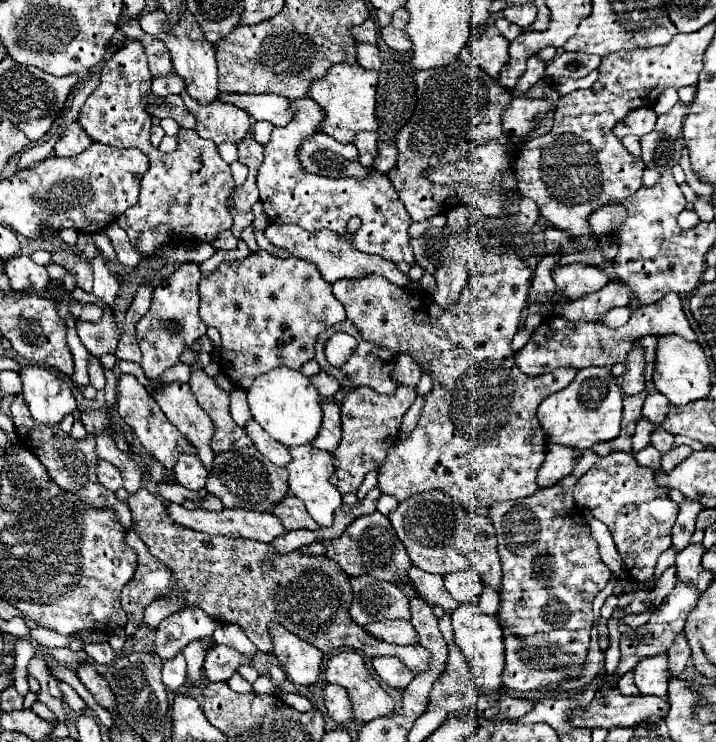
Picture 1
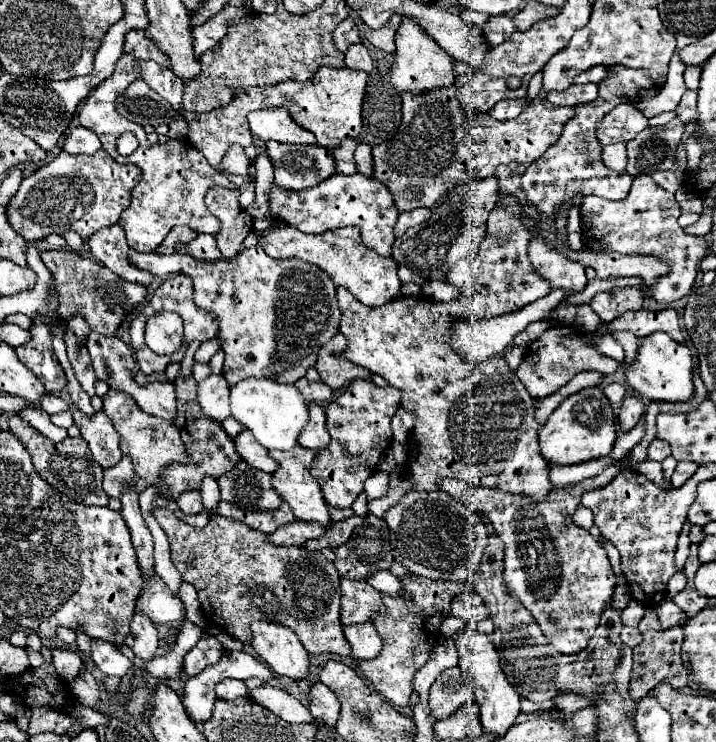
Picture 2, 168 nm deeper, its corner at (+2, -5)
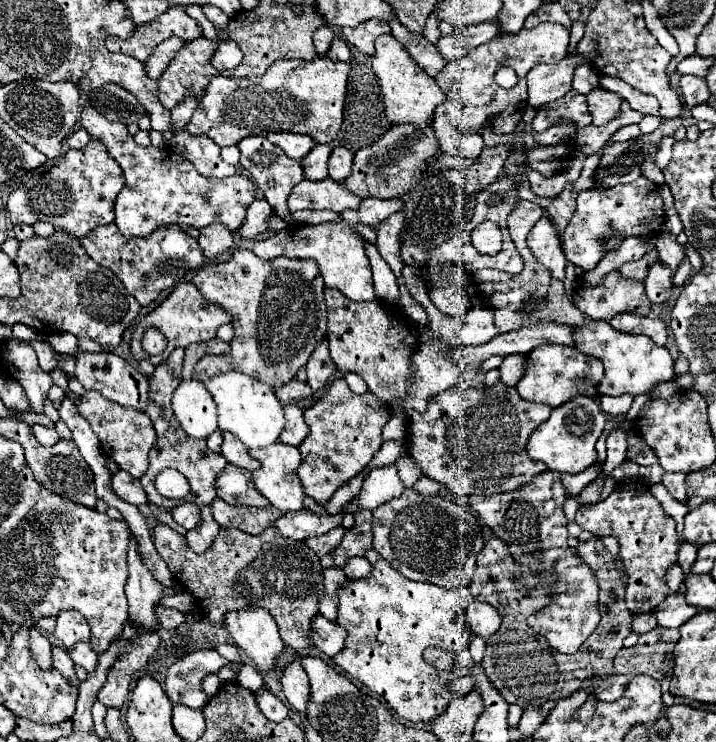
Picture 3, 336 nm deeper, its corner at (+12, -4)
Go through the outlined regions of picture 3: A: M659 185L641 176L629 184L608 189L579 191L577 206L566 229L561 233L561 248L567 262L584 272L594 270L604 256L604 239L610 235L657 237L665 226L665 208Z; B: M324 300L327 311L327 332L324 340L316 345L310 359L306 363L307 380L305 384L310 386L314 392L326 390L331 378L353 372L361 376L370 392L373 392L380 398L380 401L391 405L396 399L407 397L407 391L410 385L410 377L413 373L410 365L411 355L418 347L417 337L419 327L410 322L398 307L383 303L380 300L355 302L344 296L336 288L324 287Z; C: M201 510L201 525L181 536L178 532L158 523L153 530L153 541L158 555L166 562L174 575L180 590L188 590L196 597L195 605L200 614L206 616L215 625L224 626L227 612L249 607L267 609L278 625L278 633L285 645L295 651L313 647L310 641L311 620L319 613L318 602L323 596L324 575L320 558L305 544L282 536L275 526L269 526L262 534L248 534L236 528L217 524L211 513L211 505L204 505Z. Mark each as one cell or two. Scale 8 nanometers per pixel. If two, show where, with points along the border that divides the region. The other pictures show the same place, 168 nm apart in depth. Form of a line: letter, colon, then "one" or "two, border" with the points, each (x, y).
A: one
B: two, border (325, 338), (328, 356), (338, 373)
C: two, border (222, 526), (211, 545), (201, 553), (193, 551), (187, 545), (185, 536)

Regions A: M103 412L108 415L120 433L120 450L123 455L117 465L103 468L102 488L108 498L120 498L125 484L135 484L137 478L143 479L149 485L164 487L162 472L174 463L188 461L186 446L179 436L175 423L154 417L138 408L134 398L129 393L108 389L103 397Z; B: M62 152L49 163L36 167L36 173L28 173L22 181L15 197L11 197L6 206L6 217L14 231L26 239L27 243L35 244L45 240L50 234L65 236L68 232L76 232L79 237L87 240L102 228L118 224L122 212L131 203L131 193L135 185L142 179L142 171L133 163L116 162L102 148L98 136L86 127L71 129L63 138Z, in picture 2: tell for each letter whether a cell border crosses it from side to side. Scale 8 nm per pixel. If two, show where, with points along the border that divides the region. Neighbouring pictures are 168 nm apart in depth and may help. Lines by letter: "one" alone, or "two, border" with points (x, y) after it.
A: two, border (123, 454), (125, 453), (130, 458), (137, 477)
B: two, border (101, 148), (99, 147), (91, 154), (62, 152)

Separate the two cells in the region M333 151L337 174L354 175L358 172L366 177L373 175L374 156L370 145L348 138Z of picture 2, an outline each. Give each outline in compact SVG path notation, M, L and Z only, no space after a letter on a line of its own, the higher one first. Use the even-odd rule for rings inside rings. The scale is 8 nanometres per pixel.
M348 138L342 141L337 149L333 150L337 174L354 175L357 173L354 153L358 144L358 139Z
M359 142L354 153L357 172L366 177L371 177L374 173L374 156L372 147L366 143Z

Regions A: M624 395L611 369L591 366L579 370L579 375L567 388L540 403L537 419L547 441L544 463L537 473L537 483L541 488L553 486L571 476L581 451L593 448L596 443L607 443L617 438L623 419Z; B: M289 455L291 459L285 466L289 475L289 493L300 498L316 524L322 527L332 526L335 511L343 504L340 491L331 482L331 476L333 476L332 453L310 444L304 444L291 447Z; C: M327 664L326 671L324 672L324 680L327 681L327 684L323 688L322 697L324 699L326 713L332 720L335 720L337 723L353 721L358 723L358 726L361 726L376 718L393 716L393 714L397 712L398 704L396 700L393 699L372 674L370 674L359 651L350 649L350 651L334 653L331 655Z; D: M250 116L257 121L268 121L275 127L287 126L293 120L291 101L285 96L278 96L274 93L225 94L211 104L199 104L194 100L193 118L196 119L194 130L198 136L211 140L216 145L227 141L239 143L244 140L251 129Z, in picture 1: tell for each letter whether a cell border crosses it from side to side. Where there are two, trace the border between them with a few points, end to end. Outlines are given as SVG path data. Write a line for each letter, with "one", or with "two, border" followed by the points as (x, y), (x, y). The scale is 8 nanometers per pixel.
A: two, border (547, 443), (559, 443), (562, 446), (569, 446), (579, 452)
B: one
C: two, border (327, 684), (339, 684), (345, 690), (351, 703), (352, 720)
D: two, border (219, 99), (241, 107), (249, 116)

